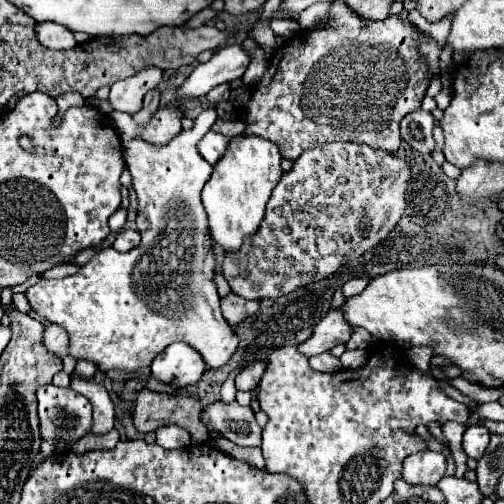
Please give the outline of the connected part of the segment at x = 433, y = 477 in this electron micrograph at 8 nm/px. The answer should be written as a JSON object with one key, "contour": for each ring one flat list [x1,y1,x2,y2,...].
{"contour":[[437,452,413,454,403,462,403,480,409,484,435,486,445,474,445,456]]}

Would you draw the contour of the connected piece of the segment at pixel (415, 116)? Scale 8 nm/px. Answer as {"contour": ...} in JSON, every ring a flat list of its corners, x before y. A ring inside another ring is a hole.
{"contour":[[421,108,401,120,403,140,423,154,429,154,435,148,433,128,435,128,435,118,431,116,431,112,425,112]]}

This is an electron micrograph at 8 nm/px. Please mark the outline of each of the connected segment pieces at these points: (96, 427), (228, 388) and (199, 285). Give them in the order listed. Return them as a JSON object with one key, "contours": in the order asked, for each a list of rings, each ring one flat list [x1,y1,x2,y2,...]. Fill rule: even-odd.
{"contours":[[[75,378,71,382,71,388,83,396,89,398,91,406,93,406,93,428,91,434,105,434,109,430,113,430,113,422,115,422,115,410,113,410,113,402,107,394,107,390,93,382,93,380,83,380,83,378]],[[240,365,237,370,233,370,233,372,227,376,227,380,225,380,223,388,221,388,221,400,223,400,223,402,233,402,233,400,235,400,235,392,237,392,237,388,235,388,235,376,239,374,239,370,243,367,243,365]],[[215,110,201,112,197,126,183,130,179,138,173,138,167,146,157,148,141,142,123,144,123,158,131,170,133,188,139,198,137,228,141,234,141,244,129,252,103,248,73,276,61,280,39,280,27,290,33,312,67,330,71,340,69,354,77,360,91,360,99,370,105,372,111,368,135,372,137,368,149,366,153,358,169,344,185,342,203,356,209,368,221,368,237,350,239,338,223,318,219,306,213,240,209,234,207,214,201,204,201,190,209,180,213,166,199,156,197,142,211,130,215,120]]]}

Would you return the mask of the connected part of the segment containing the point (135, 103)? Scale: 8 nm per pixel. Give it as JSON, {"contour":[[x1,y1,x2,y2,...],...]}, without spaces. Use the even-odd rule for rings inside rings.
{"contour":[[151,68,131,78,125,78,123,82,115,82,109,94,111,108,130,115,137,113,143,108,143,96,147,94,147,90,155,88,161,82,161,78,161,70]]}

